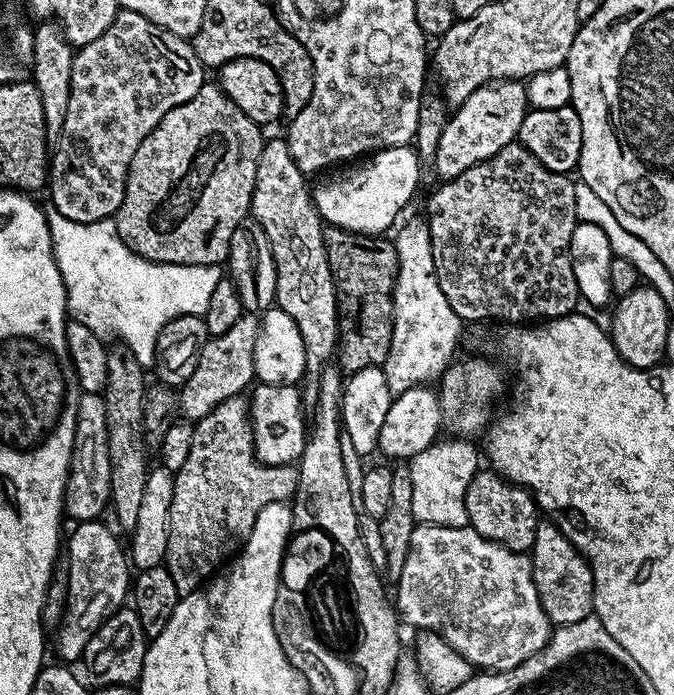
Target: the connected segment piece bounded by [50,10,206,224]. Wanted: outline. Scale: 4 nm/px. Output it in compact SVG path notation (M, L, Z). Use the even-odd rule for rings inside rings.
M121 10L116 13L114 22L110 22L110 30L106 30L106 34L102 34L102 38L94 38L94 42L90 42L76 52L74 66L72 67L72 78L70 80L70 102L66 106L66 122L62 126L62 134L55 145L54 155L50 160L50 189L52 188L53 204L51 207L55 211L60 212L74 222L82 222L83 224L115 217L116 211L119 210L124 201L128 171L130 170L130 162L136 153L135 148L142 146L142 142L156 129L158 122L162 122L162 118L167 112L174 110L174 106L194 98L194 94L198 94L198 90L206 83L206 76L204 76L205 61L202 59L199 51L193 45L191 48L188 44L191 43L185 37L176 36L174 33L168 32L162 26L150 22L150 18L142 18L142 14L137 12ZM124 140L129 144L128 149L124 149Z

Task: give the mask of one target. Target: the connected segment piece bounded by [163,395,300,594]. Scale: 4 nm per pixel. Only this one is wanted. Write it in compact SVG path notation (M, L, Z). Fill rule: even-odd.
M239 395L226 398L210 414L195 421L190 455L174 475L174 502L170 502L170 534L163 567L183 594L199 588L225 561L239 553L250 538L250 530L254 530L262 506L295 497L300 469L296 464L270 466L257 460L250 404Z

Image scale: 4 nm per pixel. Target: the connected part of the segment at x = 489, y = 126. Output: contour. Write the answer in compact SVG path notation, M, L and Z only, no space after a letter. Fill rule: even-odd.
M493 80L474 90L474 94L470 94L470 98L466 98L466 102L449 115L440 144L434 149L439 179L456 180L458 174L470 170L470 166L486 162L486 158L513 143L520 135L528 107L528 89L518 80Z

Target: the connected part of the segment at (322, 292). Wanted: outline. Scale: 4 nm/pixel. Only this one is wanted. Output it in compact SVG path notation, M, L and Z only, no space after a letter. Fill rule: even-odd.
M265 139L264 149L258 160L258 174L256 186L252 195L251 215L266 230L267 237L272 243L272 253L278 274L276 287L275 307L286 310L290 318L298 326L302 340L306 346L306 375L302 381L302 395L305 405L315 406L318 402L318 388L320 386L320 373L329 367L328 360L337 353L340 343L340 318L336 303L336 282L332 267L328 264L328 255L324 245L325 223L320 219L320 212L312 200L312 188L307 184L306 174L290 154L287 139Z

